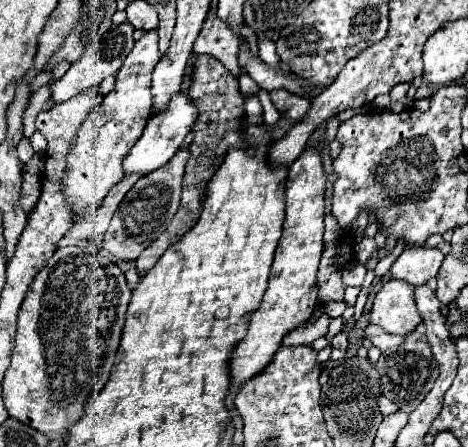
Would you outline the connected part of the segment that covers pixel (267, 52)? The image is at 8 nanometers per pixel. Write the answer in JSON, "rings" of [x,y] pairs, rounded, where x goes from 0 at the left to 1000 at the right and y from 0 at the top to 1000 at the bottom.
{"rings":[[[551,83],[551,128],[568,141],[598,141],[598,128],[590,123],[590,110],[585,110],[585,92],[577,87]]]}

